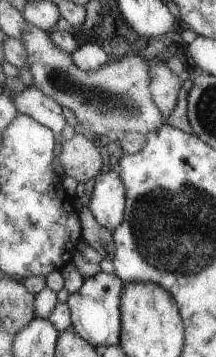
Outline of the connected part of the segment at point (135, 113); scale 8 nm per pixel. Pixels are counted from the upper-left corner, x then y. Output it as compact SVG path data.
M29 24L22 37L34 86L59 105L71 109L85 131L103 140L110 131L118 135L137 132L146 136L165 123L150 92L152 61L143 58L139 52L109 59L96 70L87 71L79 69L71 56L51 41L48 31Z

